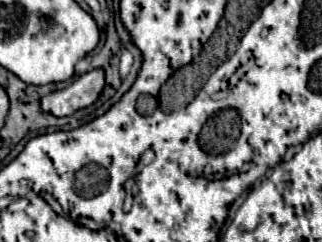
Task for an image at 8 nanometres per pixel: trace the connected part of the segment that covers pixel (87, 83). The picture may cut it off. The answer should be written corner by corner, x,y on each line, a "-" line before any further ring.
93,69
93,71
77,77
65,89
57,89
57,91
51,91
49,95
45,95
41,99
41,109
55,117
67,117
67,115
95,103
99,93
103,91
103,85
105,85
103,69

